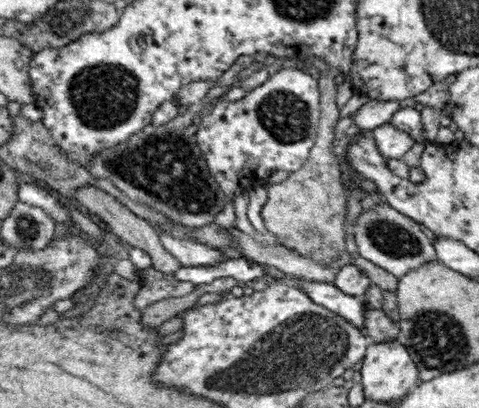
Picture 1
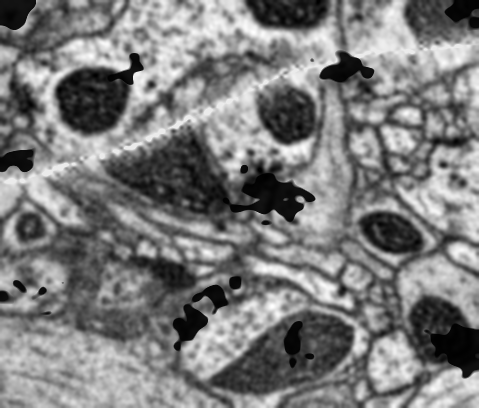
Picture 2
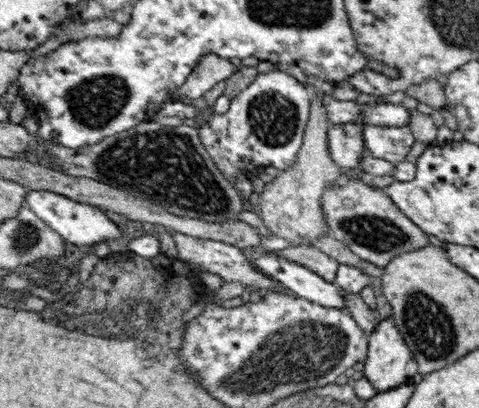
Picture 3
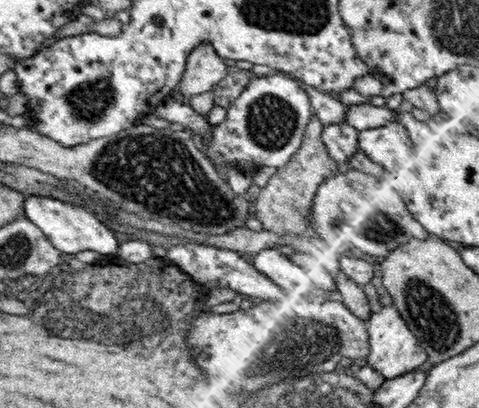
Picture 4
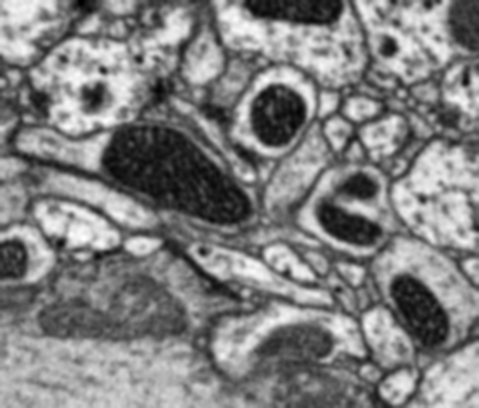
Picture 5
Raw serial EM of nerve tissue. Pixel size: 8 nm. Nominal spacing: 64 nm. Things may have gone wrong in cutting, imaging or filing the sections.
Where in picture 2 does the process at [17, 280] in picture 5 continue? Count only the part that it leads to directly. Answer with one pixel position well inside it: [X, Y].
[28, 232]

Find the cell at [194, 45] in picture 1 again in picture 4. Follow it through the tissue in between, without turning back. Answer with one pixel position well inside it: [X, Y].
[285, 15]

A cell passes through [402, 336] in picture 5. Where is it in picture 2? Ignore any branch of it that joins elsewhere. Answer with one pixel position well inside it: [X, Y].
[394, 364]

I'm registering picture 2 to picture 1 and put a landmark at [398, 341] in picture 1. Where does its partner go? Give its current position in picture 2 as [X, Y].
[404, 337]

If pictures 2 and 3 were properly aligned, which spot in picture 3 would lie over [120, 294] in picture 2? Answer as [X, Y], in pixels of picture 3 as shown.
[114, 293]

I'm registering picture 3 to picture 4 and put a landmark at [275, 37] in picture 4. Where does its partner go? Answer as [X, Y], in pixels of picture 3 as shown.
[276, 33]

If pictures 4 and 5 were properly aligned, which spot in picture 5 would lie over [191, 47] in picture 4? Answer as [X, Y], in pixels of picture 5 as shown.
[192, 44]

